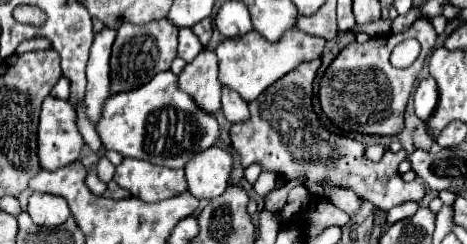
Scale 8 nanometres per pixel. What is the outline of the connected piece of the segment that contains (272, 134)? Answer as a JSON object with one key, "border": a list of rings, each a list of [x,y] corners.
{"border":[[[320,59],[300,63],[294,71],[270,85],[262,97],[248,103],[254,119],[230,127],[230,143],[240,155],[242,167],[258,161],[264,171],[280,173],[286,179],[304,175],[306,183],[312,187],[316,187],[318,181],[328,179],[332,185],[352,187],[358,197],[384,211],[402,201],[422,201],[426,193],[424,187],[420,183],[406,183],[398,175],[399,164],[407,158],[406,151],[392,153],[388,149],[378,163],[372,163],[364,157],[364,147],[358,141],[350,141],[324,129],[312,109],[312,81],[318,67]]]}

